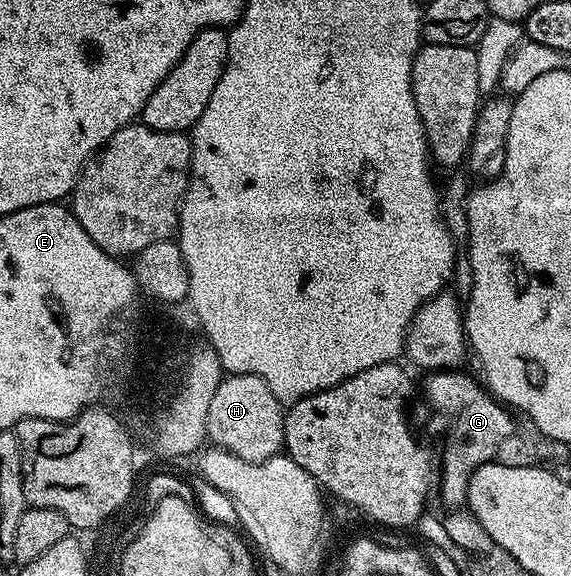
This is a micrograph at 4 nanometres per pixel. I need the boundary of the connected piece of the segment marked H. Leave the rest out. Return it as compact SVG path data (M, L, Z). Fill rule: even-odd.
M255 374L226 375L209 404L206 417L208 441L250 463L261 463L282 451L285 418L282 403L260 377Z

